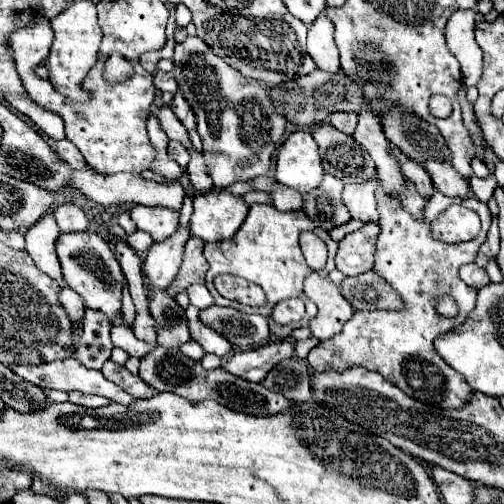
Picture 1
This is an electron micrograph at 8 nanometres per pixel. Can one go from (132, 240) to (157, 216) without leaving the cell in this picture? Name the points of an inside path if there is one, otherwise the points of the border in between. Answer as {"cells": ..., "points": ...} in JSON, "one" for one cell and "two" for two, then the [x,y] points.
{"cells":"two","points":[[137,230],[145,231],[146,233],[148,233],[148,235],[152,237],[153,242]]}

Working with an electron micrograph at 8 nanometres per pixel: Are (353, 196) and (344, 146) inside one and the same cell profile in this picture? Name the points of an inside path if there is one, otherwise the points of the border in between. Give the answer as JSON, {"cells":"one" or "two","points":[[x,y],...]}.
{"cells":"two","points":[[345,184],[364,182],[366,179],[371,179],[375,174],[377,174]]}

